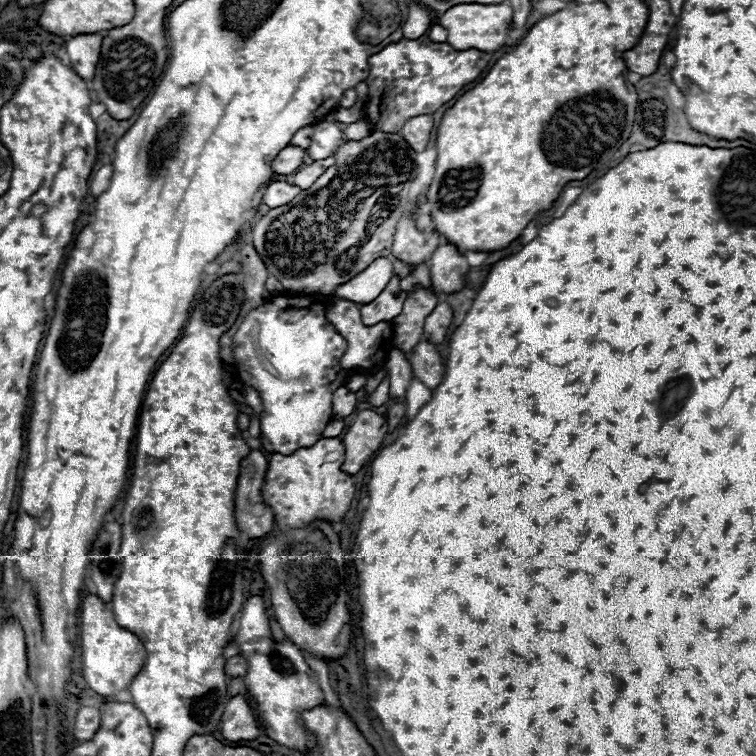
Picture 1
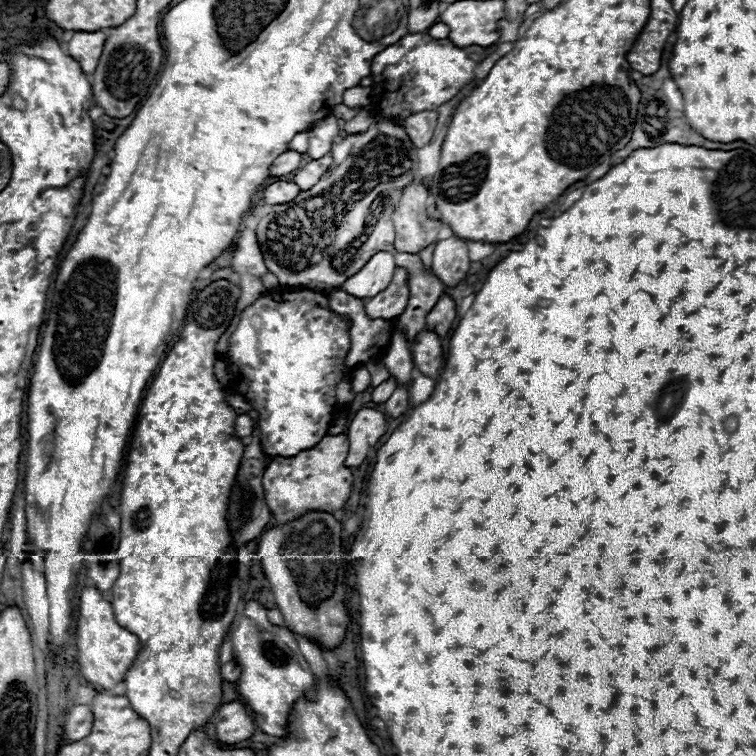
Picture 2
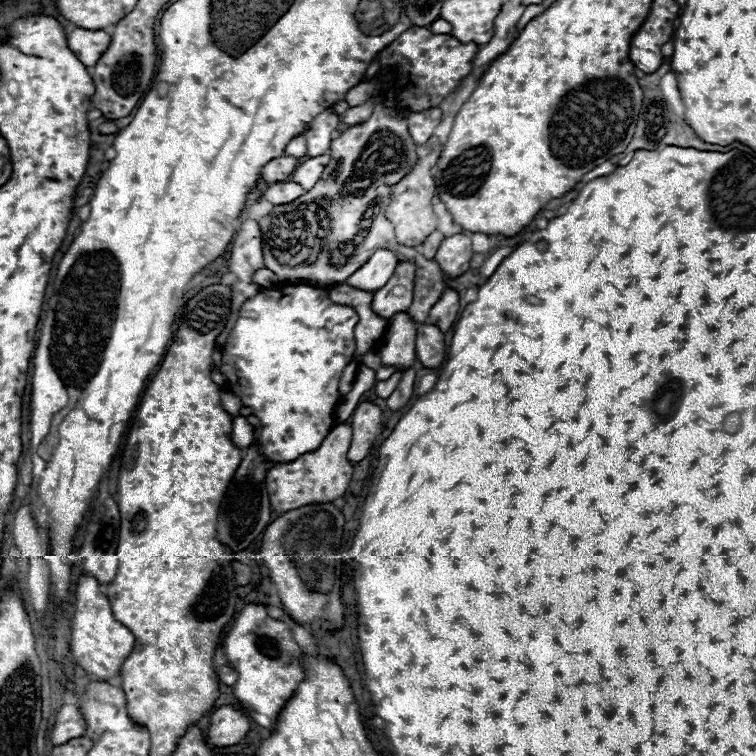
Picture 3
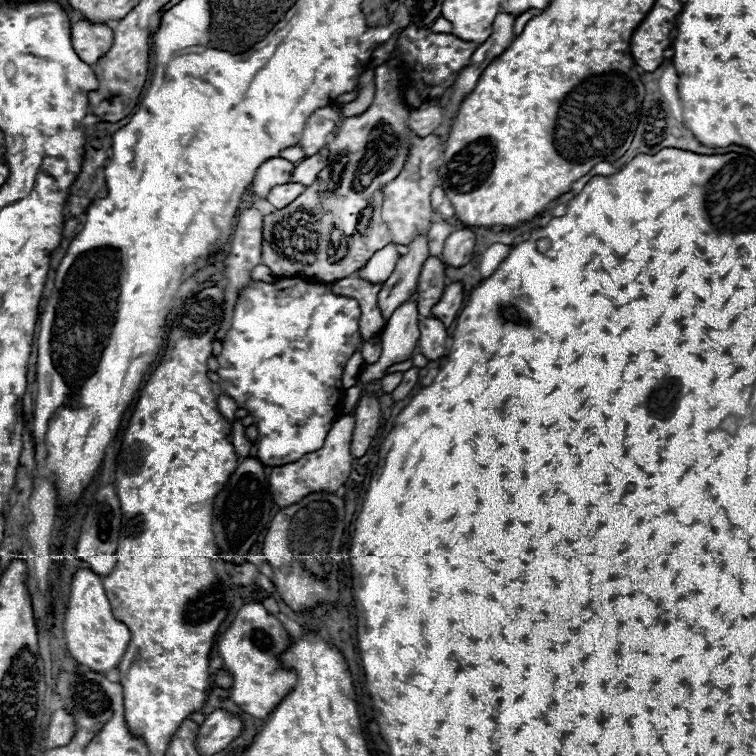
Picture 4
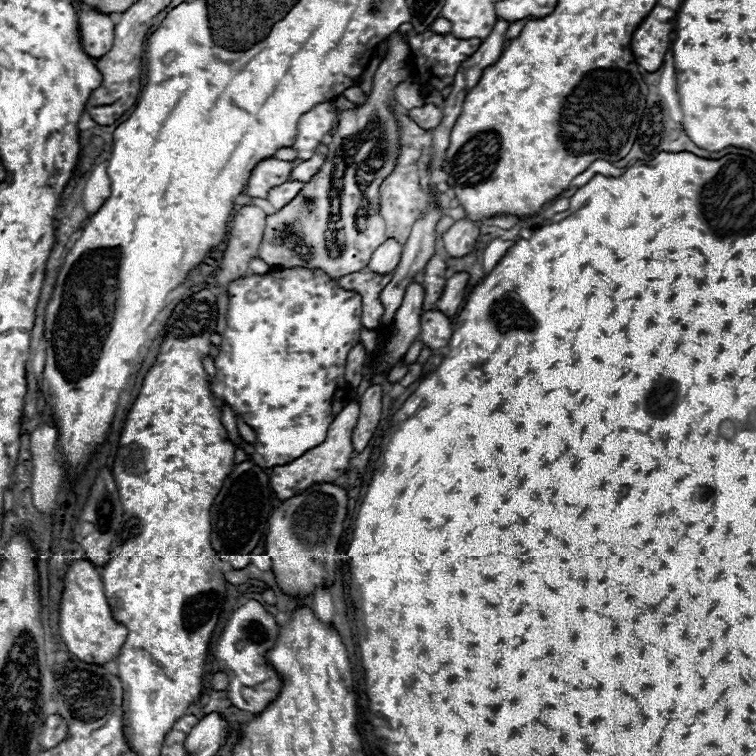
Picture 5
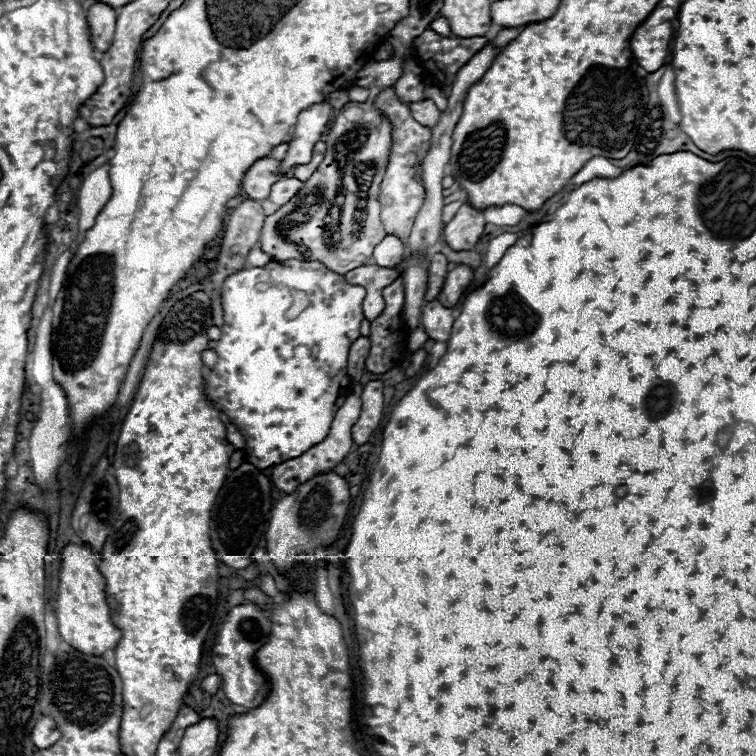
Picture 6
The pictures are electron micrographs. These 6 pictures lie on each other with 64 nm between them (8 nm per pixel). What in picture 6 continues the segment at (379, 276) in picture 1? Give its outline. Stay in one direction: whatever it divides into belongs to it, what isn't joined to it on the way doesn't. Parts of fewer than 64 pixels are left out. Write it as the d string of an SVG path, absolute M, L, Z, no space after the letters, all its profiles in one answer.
M386 236L372 254L372 262L380 268L396 268L404 258L404 242L396 236Z

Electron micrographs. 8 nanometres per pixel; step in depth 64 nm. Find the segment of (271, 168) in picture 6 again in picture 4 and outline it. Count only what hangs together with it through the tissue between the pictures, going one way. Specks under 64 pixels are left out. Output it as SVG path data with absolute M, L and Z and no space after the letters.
M272 158L272 160L266 160L258 170L256 170L256 176L252 180L252 186L250 190L256 194L256 196L266 196L270 192L270 188L274 188L276 184L286 184L290 180L290 174L292 170L296 168L294 162L290 160L284 160L284 158Z

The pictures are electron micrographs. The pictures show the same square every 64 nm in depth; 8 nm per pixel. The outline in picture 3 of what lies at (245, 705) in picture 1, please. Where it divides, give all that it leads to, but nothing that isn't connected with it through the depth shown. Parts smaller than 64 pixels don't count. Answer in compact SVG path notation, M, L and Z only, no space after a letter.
M222 706L212 712L208 726L208 744L210 746L232 746L238 744L250 732L250 720L236 706Z

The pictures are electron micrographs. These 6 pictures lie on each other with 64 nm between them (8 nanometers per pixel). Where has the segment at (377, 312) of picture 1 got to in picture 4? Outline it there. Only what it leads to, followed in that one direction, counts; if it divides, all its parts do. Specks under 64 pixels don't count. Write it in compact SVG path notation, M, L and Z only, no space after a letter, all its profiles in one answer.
M420 236L412 244L408 244L408 248L410 252L400 256L396 270L378 292L378 308L384 320L388 320L396 308L400 308L406 300L412 298L422 262L428 258L428 238Z

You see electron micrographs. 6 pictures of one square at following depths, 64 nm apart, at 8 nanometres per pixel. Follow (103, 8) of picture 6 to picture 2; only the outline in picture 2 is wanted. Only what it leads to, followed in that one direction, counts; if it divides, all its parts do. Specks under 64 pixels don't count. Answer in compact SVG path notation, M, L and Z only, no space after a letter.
M74 32L68 42L68 54L80 64L84 74L92 74L104 48L104 32Z

